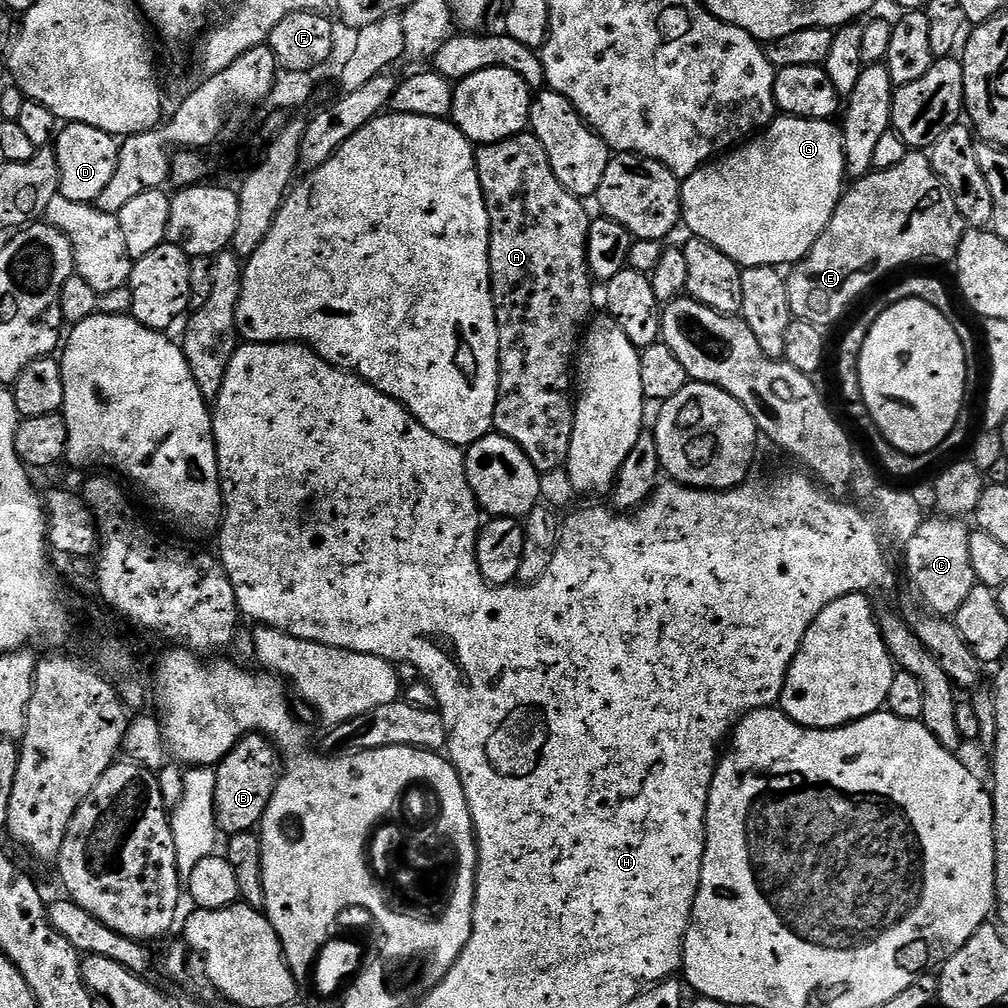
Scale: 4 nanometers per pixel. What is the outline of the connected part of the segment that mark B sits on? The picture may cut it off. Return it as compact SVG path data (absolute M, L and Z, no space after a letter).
M249 734L226 754L219 764L215 765L216 781L214 782L214 810L216 827L228 836L237 836L242 832L253 831L270 806L272 792L280 780L282 760L276 757L277 749L265 737Z

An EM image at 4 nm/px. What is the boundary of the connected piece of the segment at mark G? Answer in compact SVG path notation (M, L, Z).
M777 115L767 128L753 135L747 142L733 147L723 159L713 159L694 174L683 177L680 206L683 223L688 223L692 231L689 233L722 250L722 254L739 264L741 269L799 264L814 246L814 242L818 242L822 230L826 230L836 203L846 191L841 129L834 125L832 120L807 120L801 116Z

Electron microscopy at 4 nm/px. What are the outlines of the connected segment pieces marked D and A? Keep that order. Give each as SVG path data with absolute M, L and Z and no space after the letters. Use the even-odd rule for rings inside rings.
M65 123L57 131L54 141L60 171L59 195L70 202L95 205L98 194L102 194L110 178L114 178L114 170L120 157L120 146L121 141L109 132L85 124Z
M525 130L520 133L519 136L511 136L509 140L503 140L502 142L494 142L493 144L481 144L475 149L476 154L476 169L478 170L478 182L482 186L482 194L484 195L484 201L486 202L486 210L488 211L488 217L490 218L490 246L488 247L488 262L490 264L490 278L492 279L492 301L496 307L496 325L498 326L498 334L500 335L500 397L496 400L494 406L494 418L492 419L492 427L497 433L506 438L510 438L510 442L514 442L521 448L526 454L526 458L530 458L532 465L541 472L541 474L558 471L563 469L568 462L568 455L570 454L570 442L572 441L572 435L574 434L574 418L576 417L576 409L574 407L573 397L568 397L568 391L573 391L574 388L574 361L578 356L578 345L581 343L582 329L589 323L590 315L588 311L591 310L592 304L592 287L594 287L594 281L591 272L588 270L588 259L586 258L586 242L588 241L588 225L590 223L590 215L583 208L581 197L572 196L562 186L562 182L558 182L558 178L554 178L554 170L550 166L550 160L546 158L546 150L542 150L542 142L538 142L538 138L533 136L531 131Z

